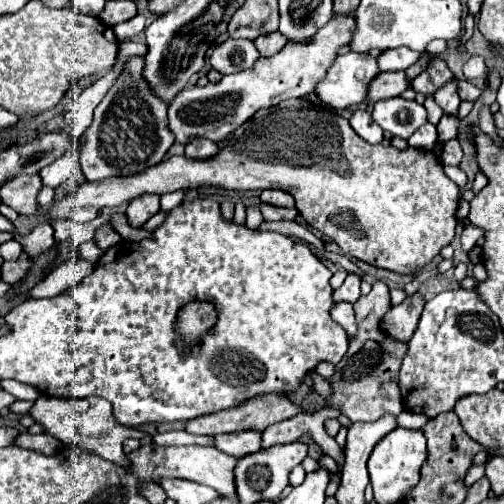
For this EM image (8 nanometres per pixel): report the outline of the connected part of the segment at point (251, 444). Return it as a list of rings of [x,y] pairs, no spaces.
[[[241,431],[241,433],[227,433],[227,435],[213,435],[213,447],[231,455],[231,457],[245,457],[255,453],[261,445],[259,431]]]

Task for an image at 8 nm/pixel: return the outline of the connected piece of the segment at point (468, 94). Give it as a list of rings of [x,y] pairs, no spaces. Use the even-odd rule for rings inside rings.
[[[467,81],[465,83],[459,83],[459,97],[463,101],[475,101],[479,95],[481,95],[481,91],[475,85],[471,85]]]

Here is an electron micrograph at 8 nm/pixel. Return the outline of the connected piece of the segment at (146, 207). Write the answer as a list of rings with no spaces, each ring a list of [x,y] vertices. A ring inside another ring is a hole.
[[[141,195],[133,199],[125,211],[131,227],[143,227],[149,217],[159,211],[159,195]]]

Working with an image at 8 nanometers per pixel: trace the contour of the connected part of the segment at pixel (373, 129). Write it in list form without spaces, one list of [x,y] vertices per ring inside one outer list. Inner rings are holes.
[[[355,111],[353,117],[349,119],[349,123],[351,123],[353,131],[355,131],[361,139],[365,139],[367,143],[379,145],[379,143],[383,141],[383,131],[381,131],[381,127],[371,119],[371,115],[369,115],[367,111]]]

